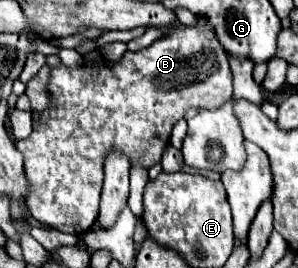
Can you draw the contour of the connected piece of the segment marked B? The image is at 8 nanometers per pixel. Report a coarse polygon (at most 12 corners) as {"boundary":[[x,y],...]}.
{"boundary":[[200,17],[120,61],[50,69],[16,141],[34,219],[96,223],[104,155],[150,169],[232,99]]}

